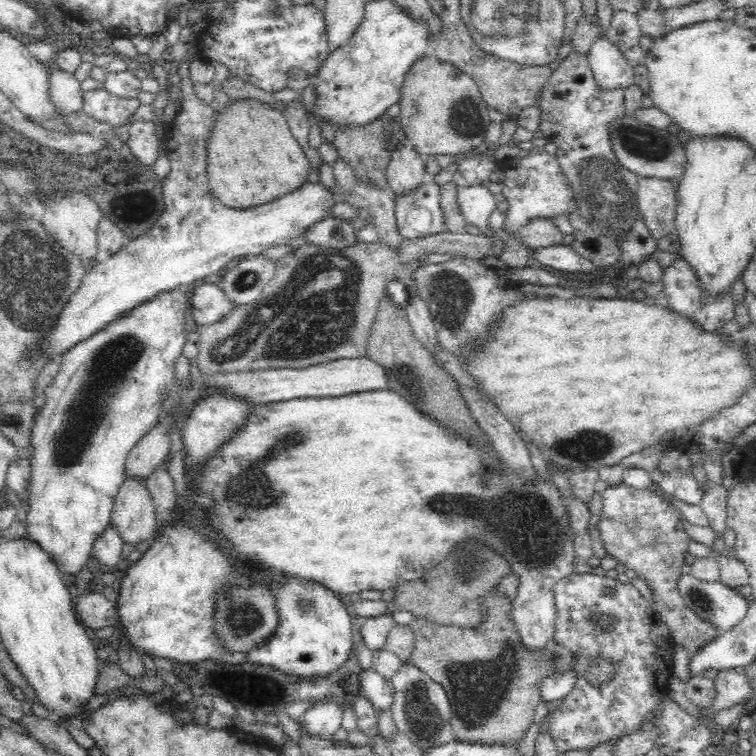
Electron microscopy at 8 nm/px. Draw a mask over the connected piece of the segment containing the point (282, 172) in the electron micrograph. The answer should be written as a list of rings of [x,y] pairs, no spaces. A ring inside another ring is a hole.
[[[243,92],[234,93],[232,99],[230,104],[214,110],[206,146],[207,183],[225,206],[251,211],[255,206],[294,192],[307,182],[312,166],[280,110]]]

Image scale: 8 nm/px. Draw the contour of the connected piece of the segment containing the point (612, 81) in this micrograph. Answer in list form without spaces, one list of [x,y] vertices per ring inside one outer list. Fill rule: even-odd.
[[[606,36],[593,42],[587,58],[598,91],[625,92],[634,85],[634,70]]]

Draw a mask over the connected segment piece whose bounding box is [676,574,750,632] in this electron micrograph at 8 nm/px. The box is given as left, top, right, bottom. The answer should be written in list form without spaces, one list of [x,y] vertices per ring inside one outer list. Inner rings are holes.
[[[681,574],[681,576],[678,576],[676,589],[678,589],[678,593],[680,593],[680,596],[682,596],[689,609],[696,612],[701,618],[712,622],[721,632],[726,632],[734,628],[746,616],[750,604],[750,601],[740,592],[725,586],[722,582],[705,582],[690,574]]]

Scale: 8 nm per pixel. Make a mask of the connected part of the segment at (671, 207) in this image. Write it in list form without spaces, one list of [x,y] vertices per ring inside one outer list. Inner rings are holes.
[[[640,177],[635,196],[638,212],[652,238],[661,239],[675,232],[675,182]]]

